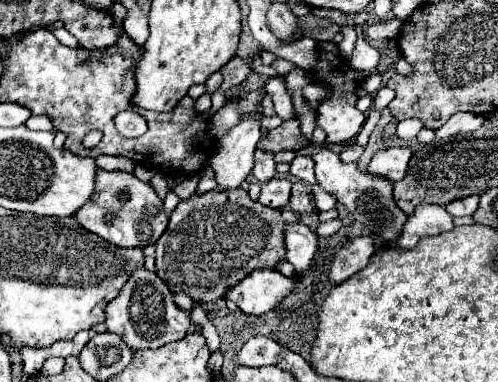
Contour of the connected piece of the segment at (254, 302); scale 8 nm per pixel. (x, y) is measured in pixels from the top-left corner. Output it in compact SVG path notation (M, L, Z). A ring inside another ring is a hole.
M256 270L232 288L226 298L234 300L244 314L260 316L274 310L292 290L296 282L278 270Z

